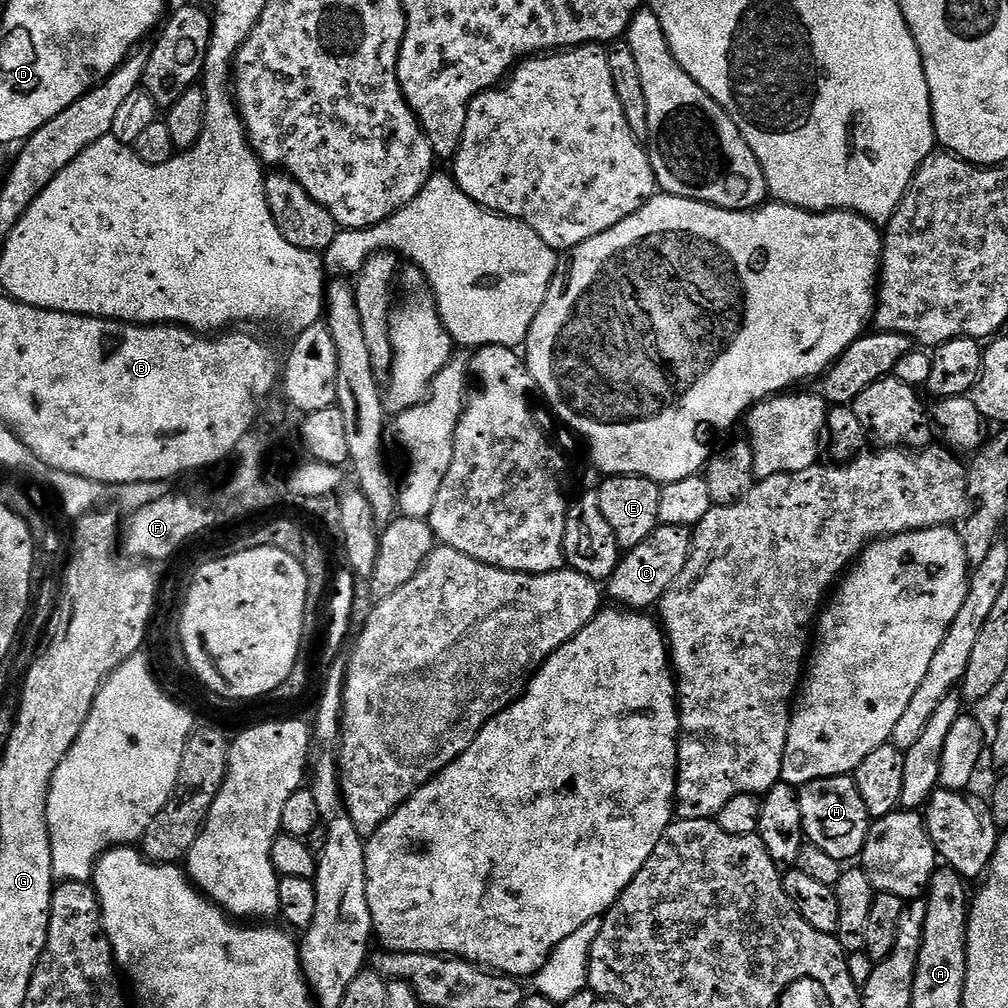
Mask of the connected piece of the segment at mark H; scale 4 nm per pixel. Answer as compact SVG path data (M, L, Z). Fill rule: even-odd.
M851 775L818 778L803 785L799 793L807 843L818 846L818 850L826 850L835 860L855 861L864 848L870 823L866 802L862 802L862 794L858 794L855 779Z

